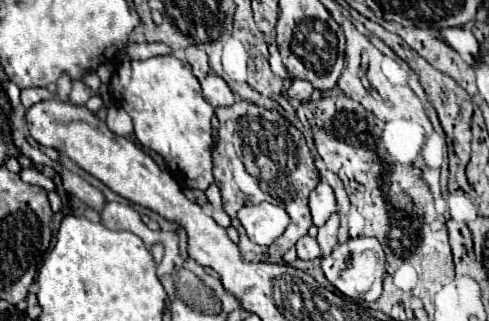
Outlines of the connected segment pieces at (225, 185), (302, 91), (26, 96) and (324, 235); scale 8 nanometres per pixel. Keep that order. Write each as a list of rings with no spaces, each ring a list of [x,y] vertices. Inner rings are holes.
[[[241,98],[235,100],[233,106],[217,108],[215,116],[219,120],[219,140],[213,148],[213,176],[215,176],[215,184],[219,186],[223,194],[223,210],[229,214],[233,226],[239,232],[239,250],[243,256],[249,252],[267,254],[267,256],[283,256],[289,248],[295,246],[295,242],[301,236],[307,234],[309,226],[313,224],[309,206],[307,206],[307,196],[319,184],[319,172],[313,164],[305,138],[287,120],[279,120],[269,110]],[[247,154],[255,156],[253,164],[259,168],[257,178],[245,170],[245,162],[251,162],[251,160],[245,160]],[[263,200],[271,204],[281,204],[291,218],[287,232],[283,232],[283,236],[267,248],[253,244],[237,220],[237,212],[241,206],[259,204]]]
[[[293,80],[291,82],[291,86],[289,86],[289,98],[297,98],[297,100],[307,100],[307,98],[311,98],[311,94],[313,94],[315,90],[313,90],[313,86],[309,84],[309,82],[305,82],[305,80]]]
[[[29,88],[21,90],[20,100],[21,104],[28,109],[38,102],[53,99],[54,97],[55,94],[46,88]]]
[[[331,214],[329,220],[319,228],[317,234],[317,244],[323,252],[323,256],[329,256],[337,244],[337,230],[339,230],[339,216]]]

